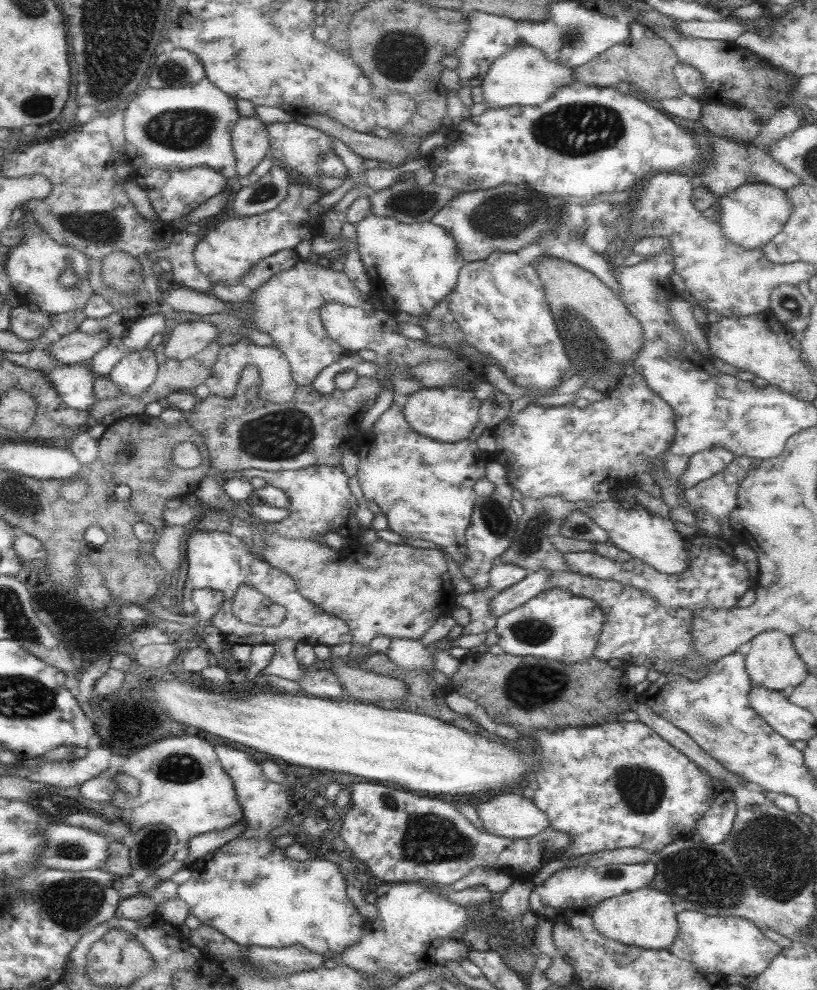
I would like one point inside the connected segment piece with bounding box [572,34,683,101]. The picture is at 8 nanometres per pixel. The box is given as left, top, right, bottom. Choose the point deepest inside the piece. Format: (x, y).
(647, 64)

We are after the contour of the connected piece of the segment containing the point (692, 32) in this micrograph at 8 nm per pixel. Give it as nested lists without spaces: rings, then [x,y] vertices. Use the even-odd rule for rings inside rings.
[[[724,18],[719,20],[703,21],[679,21],[676,24],[676,32],[681,36],[700,38],[703,40],[718,40],[723,42],[734,42],[744,30],[742,25],[737,25]]]

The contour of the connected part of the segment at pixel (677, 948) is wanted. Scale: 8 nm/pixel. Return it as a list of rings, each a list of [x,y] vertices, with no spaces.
[[[701,912],[676,913],[677,932],[673,942],[666,948],[673,956],[692,962],[705,972],[721,974],[759,974],[769,961],[781,950],[773,941],[763,936],[757,925],[735,916],[707,916]]]

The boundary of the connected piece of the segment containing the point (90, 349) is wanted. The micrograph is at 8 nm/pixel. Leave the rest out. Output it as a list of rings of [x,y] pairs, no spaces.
[[[104,327],[94,335],[81,331],[70,332],[46,346],[46,351],[59,364],[86,364],[90,358],[108,341]]]

